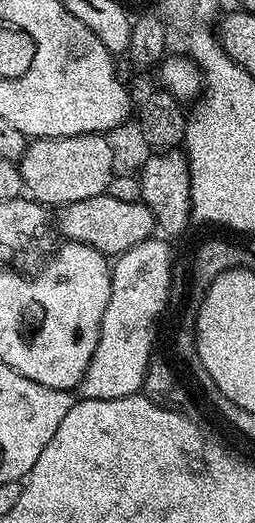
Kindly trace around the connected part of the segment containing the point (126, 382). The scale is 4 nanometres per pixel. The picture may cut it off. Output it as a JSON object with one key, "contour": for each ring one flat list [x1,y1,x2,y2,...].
{"contour":[[153,237,138,243,119,254,111,266,109,301,101,320,101,335,88,371,76,390,83,400,135,396,145,384,147,367,155,352,158,319,169,304,174,266,172,249,162,239]]}

